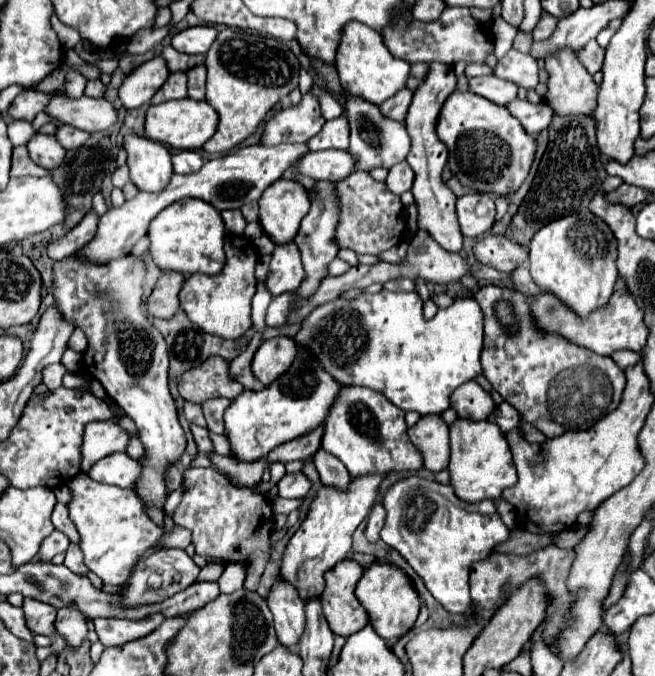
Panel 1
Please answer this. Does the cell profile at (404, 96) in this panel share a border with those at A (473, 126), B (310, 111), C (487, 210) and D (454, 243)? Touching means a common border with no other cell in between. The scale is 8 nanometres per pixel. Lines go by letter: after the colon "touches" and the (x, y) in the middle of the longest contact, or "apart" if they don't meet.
A: apart
B: apart
C: apart
D: touches (409, 106)

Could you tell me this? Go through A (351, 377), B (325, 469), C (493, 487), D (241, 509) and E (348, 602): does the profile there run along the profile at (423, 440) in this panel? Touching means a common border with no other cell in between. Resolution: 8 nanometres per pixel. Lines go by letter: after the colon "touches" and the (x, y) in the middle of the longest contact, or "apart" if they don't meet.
A: touches (431, 413)
B: apart
C: touches (449, 446)
D: apart
E: apart

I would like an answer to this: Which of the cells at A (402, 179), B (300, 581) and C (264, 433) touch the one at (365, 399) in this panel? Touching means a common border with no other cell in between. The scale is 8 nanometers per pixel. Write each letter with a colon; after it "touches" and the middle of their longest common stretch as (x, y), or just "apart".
A: apart
B: touches (367, 474)
C: touches (332, 403)

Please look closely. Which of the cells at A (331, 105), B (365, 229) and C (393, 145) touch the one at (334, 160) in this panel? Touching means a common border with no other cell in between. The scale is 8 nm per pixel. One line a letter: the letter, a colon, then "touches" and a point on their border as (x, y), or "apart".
A: apart
B: touches (347, 176)
C: touches (354, 157)

